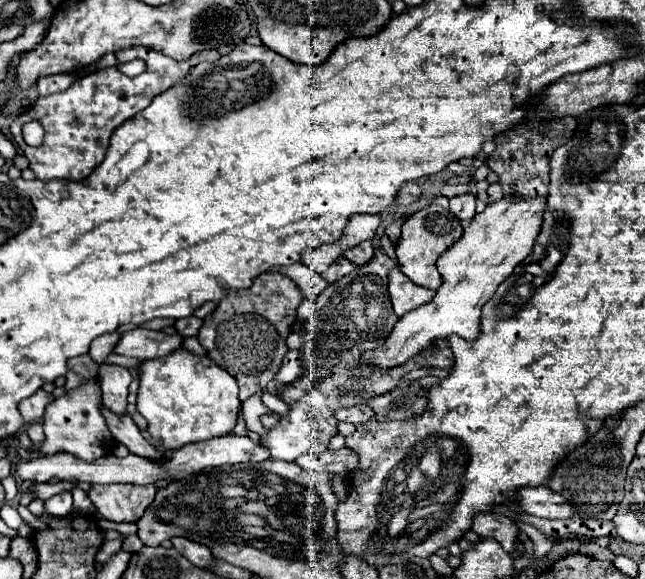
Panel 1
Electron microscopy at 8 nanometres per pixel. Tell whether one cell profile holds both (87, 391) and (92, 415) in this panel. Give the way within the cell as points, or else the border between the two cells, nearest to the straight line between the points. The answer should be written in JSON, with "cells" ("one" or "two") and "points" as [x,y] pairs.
{"cells":"one","points":[[90,403]]}

